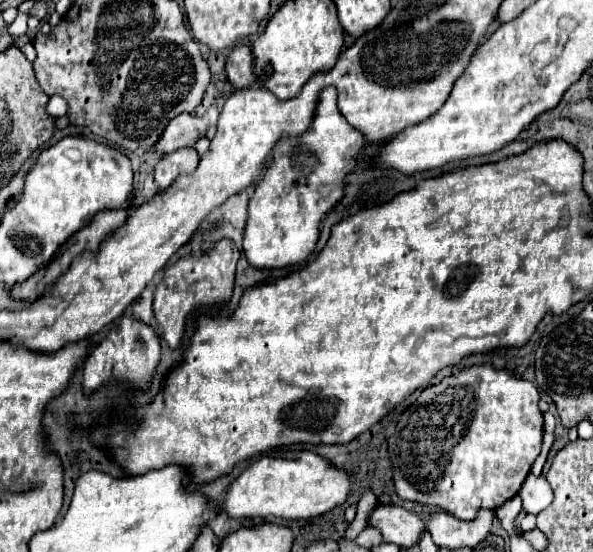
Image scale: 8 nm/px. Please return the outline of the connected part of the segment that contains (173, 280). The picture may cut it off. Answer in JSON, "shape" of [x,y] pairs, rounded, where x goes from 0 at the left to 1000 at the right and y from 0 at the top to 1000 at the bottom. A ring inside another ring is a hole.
{"shape":[[[371,433],[358,451],[344,455],[337,466],[310,462],[277,487],[277,502],[260,527],[260,571],[273,596],[273,611],[283,618],[287,632],[297,632],[310,607],[310,582],[320,563],[337,553],[381,549],[395,524],[395,487],[405,466],[401,447],[388,433]]]}

